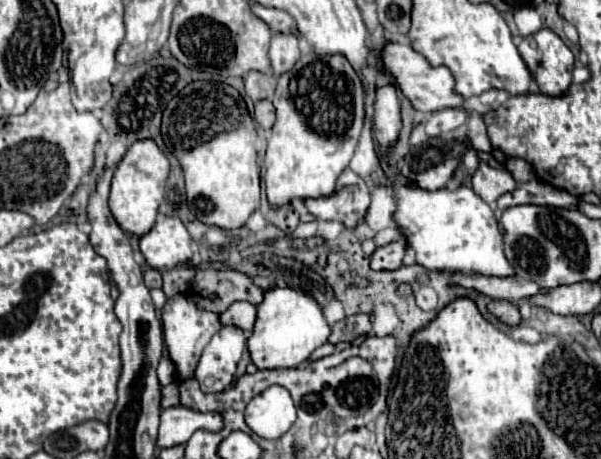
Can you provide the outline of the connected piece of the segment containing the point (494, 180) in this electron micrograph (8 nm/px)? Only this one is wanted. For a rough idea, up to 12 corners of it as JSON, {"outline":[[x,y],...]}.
{"outline":[[481,162],[471,188],[489,204],[519,182],[509,170]]}

